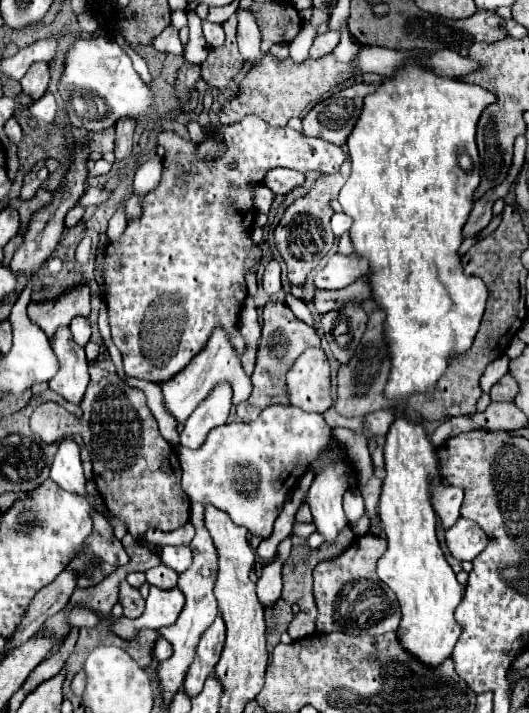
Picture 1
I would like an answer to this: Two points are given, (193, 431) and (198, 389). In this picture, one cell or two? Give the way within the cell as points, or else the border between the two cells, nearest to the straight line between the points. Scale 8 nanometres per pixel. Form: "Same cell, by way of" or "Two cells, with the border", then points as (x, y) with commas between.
Two cells, with the border (183, 424), (186, 423), (190, 414), (200, 405), (202, 400), (206, 399), (206, 396), (208, 396), (218, 382), (228, 381), (232, 385), (233, 405)

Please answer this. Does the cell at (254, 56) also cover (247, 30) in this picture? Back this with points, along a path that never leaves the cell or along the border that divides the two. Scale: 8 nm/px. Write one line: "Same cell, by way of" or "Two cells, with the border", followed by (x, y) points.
Same cell, by way of (252, 43)

